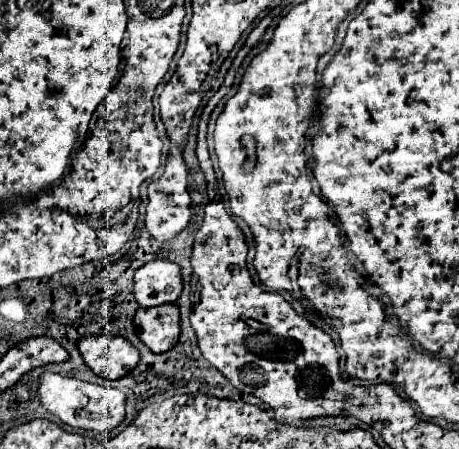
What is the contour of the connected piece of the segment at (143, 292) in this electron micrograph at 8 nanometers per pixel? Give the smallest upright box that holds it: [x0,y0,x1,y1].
[134,261,182,307]

